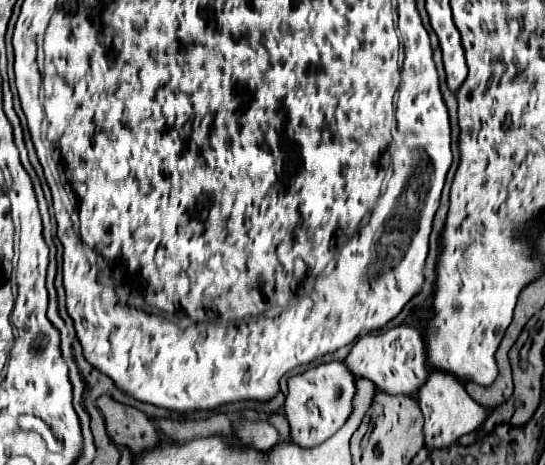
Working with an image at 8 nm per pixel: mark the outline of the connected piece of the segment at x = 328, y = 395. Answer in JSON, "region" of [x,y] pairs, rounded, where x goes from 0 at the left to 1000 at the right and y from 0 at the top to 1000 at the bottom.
{"region":[[[606,776],[583,791],[561,796],[558,804],[536,809],[528,817],[528,852],[521,869],[525,899],[536,925],[536,951],[558,963],[572,963],[617,933],[646,886],[646,852],[650,809],[626,776]]]}

